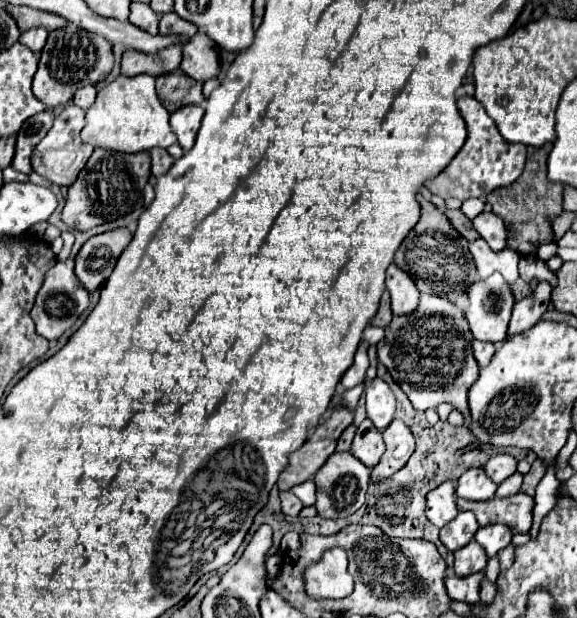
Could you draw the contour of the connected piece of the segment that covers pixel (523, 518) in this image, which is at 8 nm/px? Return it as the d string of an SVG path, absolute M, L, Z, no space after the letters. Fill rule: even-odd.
M519 492L509 498L491 498L485 502L471 502L457 498L457 508L459 510L471 510L477 516L477 522L481 526L489 524L507 524L513 534L529 532L531 528L531 510L533 510L533 498Z

